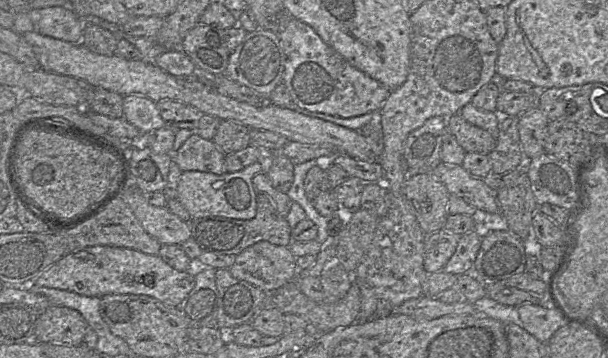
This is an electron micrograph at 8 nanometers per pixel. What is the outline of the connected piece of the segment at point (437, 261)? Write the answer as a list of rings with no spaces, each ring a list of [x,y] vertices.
[[[441,229],[427,235],[424,249],[424,269],[427,274],[443,270],[446,263],[455,253],[459,236]]]

